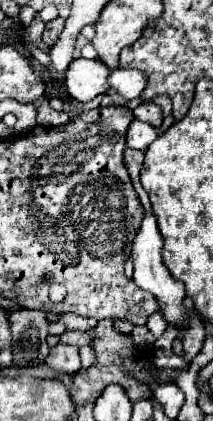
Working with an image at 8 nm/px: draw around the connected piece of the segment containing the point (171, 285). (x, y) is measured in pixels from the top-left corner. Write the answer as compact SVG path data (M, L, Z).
M145 214L143 222L141 222L141 228L139 228L139 232L135 236L135 242L133 242L133 266L135 266L133 280L135 280L135 284L139 288L149 290L155 296L155 300L159 302L159 312L163 314L163 318L167 320L167 324L171 324L177 330L181 330L189 322L189 314L187 314L187 310L183 306L185 286L181 282L173 280L173 276L169 274L167 266L161 260L161 248L163 248L163 238L159 234L157 220L155 220L153 214Z

